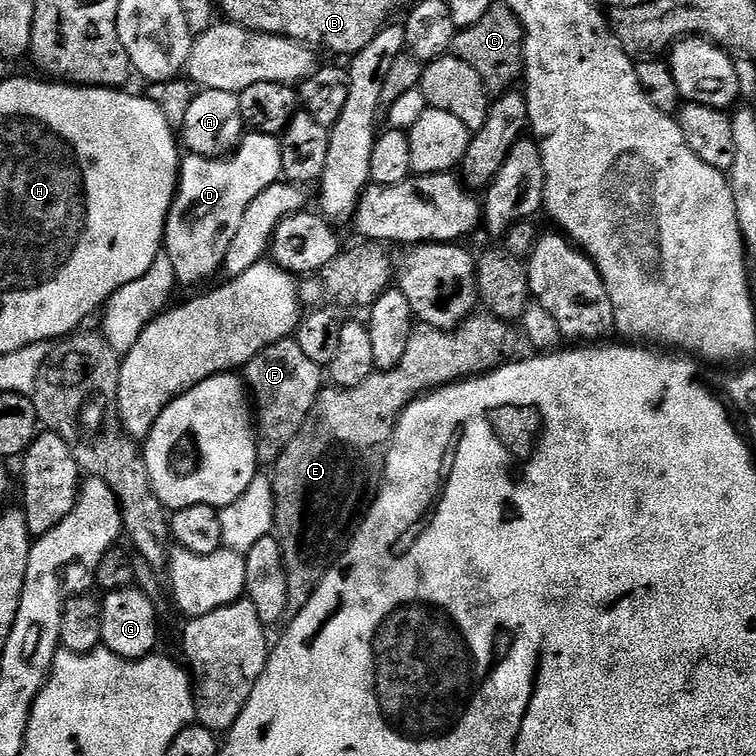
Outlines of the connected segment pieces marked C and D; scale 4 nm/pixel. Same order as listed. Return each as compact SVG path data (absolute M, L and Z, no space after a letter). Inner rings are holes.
M493 2L490 10L474 22L474 26L459 29L452 39L451 55L474 66L489 93L507 92L521 79L524 70L524 27L506 2Z
M249 131L240 137L240 145L227 156L211 160L205 156L185 155L180 161L180 182L176 186L176 197L172 199L172 208L168 212L168 221L164 227L163 251L167 252L170 263L174 266L174 274L181 285L200 284L219 273L224 266L224 259L234 242L234 234L238 234L238 226L242 226L242 214L246 214L246 206L262 194L271 184L277 183L282 176L282 150L280 141L275 136L267 136L261 132Z

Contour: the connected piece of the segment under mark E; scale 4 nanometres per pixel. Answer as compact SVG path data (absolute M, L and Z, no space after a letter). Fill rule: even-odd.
M473 314L469 316L467 320L463 320L458 327L451 330L435 328L429 324L417 323L410 334L410 342L406 345L406 354L402 354L402 359L398 362L398 366L394 366L394 370L386 370L385 372L375 371L370 378L366 378L366 382L362 382L362 386L354 386L353 388L325 386L321 388L318 398L314 402L314 406L306 418L306 422L302 422L302 430L298 430L298 434L294 434L294 438L290 438L286 450L282 450L278 462L270 472L272 489L274 490L274 502L276 503L274 506L274 518L276 519L274 535L284 555L286 602L288 603L289 617L298 615L306 606L306 602L310 602L314 590L318 590L322 578L326 578L326 574L336 565L336 561L340 559L340 555L344 552L344 549L347 548L348 545L351 544L352 539L356 537L356 532L360 528L360 523L364 521L364 517L368 515L369 510L372 508L372 503L374 503L376 497L379 496L380 486L384 483L384 463L388 457L388 445L392 443L392 435L396 429L396 423L400 421L400 415L402 415L415 400L420 399L421 396L430 392L435 392L438 388L444 388L448 384L455 384L474 376L482 376L485 372L492 372L495 368L501 368L504 364L509 363L509 361L517 355L516 347L522 344L521 333L507 320L499 320L497 316L491 314L480 315L481 314Z

